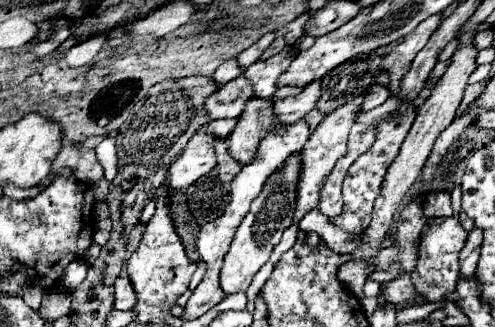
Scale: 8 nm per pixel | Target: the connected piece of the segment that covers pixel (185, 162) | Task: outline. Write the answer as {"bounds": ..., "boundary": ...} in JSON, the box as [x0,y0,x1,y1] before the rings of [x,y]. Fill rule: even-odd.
{"bounds":[167,134,217,190],"boundary":[[[195,134],[187,144],[185,152],[179,156],[179,160],[169,166],[167,186],[173,190],[181,190],[191,186],[197,178],[209,174],[209,170],[217,166],[213,150],[215,140],[215,134]]]}

